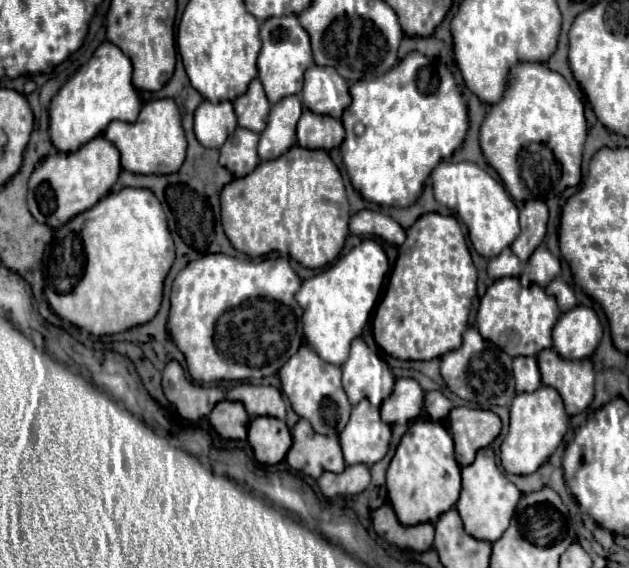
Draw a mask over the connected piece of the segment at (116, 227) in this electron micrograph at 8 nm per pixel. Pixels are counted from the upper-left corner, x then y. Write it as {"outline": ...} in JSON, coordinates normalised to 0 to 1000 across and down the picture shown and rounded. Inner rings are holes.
{"outline":[[[194,331],[191,338],[178,338],[172,345],[165,345],[153,363],[140,366],[134,377],[124,377],[121,384],[114,384],[105,398],[99,398],[95,405],[86,408],[86,423],[83,430],[76,433],[76,444],[73,444],[73,454],[70,454],[70,486],[73,486],[73,504],[70,504],[70,518],[76,525],[76,535],[79,542],[102,563],[108,563],[111,570],[124,574],[124,577],[134,577],[140,581],[143,588],[149,592],[165,592],[165,588],[184,588],[184,585],[197,585],[203,577],[213,577],[213,574],[223,574],[223,570],[232,570],[238,567],[251,542],[254,542],[254,532],[258,532],[258,496],[270,475],[277,461],[277,426],[267,403],[266,386],[251,349],[238,338],[238,335],[229,335],[229,331]],[[108,398],[130,398],[124,412],[118,415],[108,415]]]}

